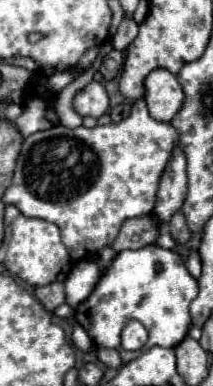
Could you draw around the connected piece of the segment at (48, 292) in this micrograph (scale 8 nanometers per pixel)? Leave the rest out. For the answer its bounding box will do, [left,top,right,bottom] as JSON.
[34,283,66,311]

